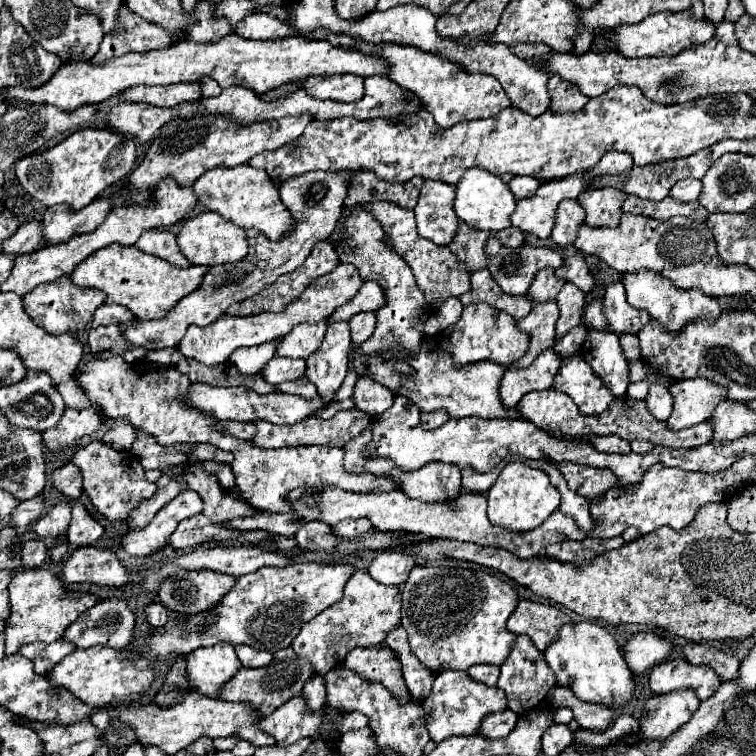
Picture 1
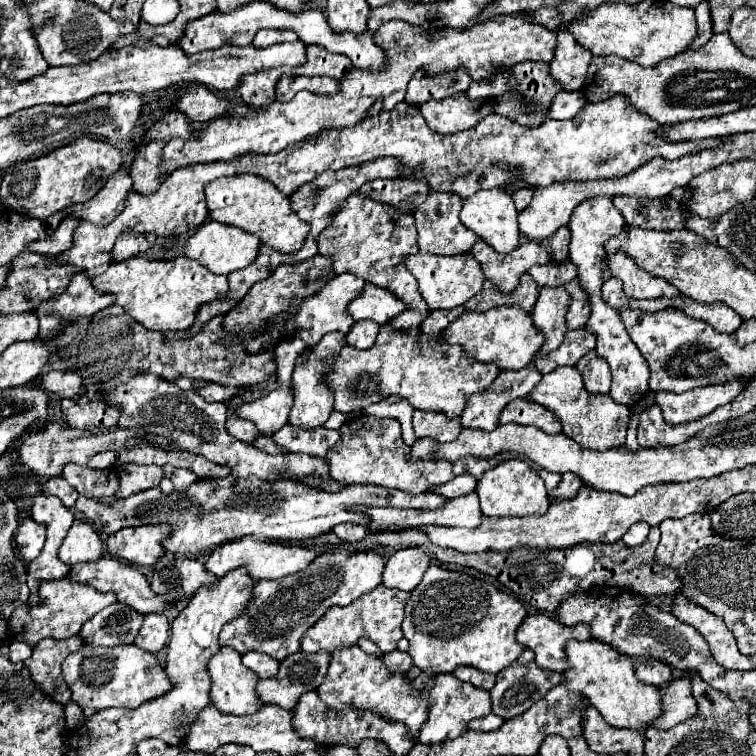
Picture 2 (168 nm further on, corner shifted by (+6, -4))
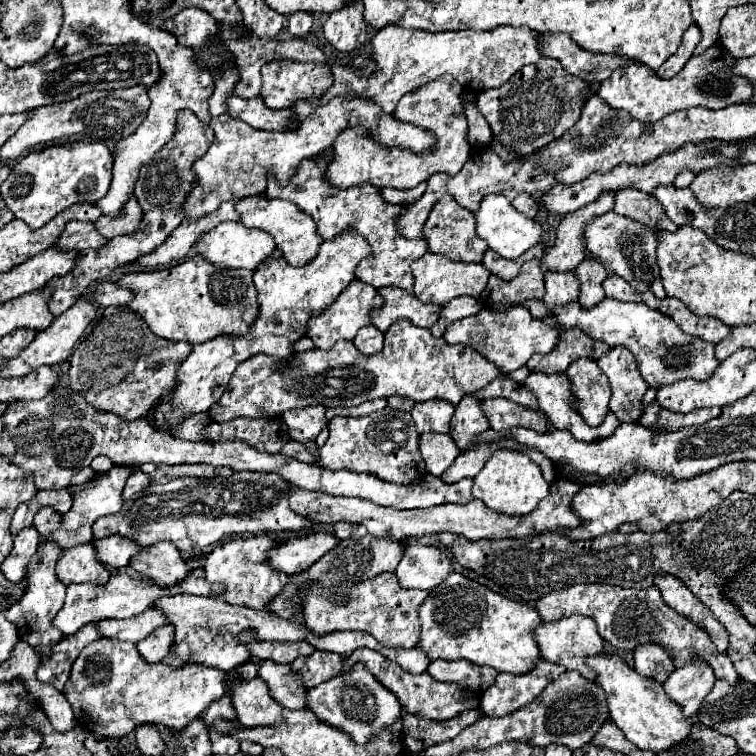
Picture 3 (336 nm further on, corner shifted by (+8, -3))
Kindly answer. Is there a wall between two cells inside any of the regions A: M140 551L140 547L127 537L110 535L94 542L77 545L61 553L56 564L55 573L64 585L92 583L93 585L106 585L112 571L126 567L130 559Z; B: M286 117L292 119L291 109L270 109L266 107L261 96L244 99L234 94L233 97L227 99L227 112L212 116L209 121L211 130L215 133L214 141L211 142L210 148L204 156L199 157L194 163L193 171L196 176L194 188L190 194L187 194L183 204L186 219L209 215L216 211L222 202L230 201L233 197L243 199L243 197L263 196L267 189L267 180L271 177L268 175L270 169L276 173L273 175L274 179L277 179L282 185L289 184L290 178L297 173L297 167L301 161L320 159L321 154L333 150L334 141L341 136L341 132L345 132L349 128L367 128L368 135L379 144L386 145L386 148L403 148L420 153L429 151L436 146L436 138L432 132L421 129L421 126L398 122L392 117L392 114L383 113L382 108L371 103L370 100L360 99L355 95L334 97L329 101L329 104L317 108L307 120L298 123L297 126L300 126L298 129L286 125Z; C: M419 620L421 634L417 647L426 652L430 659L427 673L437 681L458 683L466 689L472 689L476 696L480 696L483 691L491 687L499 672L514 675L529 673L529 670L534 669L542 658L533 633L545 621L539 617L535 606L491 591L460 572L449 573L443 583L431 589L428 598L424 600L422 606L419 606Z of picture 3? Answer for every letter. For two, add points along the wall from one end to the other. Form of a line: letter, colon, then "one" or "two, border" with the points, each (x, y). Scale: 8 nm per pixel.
A: two, border (92, 542), (96, 559), (112, 570)
B: two, border (226, 112), (262, 130), (284, 131), (292, 128)
C: two, border (431, 662), (434, 659), (451, 660), (461, 658), (475, 664), (491, 666), (499, 671)

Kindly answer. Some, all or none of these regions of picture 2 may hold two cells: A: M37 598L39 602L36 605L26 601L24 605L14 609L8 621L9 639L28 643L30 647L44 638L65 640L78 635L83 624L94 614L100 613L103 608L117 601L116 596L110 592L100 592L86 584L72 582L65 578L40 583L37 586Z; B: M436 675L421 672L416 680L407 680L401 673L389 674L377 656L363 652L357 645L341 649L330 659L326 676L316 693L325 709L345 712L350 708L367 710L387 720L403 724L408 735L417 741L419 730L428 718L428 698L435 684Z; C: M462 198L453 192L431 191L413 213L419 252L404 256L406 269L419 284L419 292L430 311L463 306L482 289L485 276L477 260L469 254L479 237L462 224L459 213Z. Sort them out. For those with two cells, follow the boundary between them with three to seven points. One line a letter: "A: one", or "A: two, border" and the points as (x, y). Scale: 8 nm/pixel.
A: one
B: one
C: two, border (419, 252), (440, 255), (468, 253)

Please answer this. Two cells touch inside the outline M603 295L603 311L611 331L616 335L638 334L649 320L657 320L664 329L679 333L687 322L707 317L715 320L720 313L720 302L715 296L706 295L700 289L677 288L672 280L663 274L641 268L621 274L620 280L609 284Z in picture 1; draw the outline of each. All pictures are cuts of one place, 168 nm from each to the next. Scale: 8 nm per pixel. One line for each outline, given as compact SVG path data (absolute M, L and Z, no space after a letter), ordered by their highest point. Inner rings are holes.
M641 268L641 270L621 274L626 299L628 304L634 308L644 309L650 314L650 319L657 320L664 329L679 333L687 322L696 318L707 317L715 320L720 313L720 302L715 296L706 295L700 289L677 288L672 280L663 274Z
M621 280L609 284L603 295L603 311L611 331L616 335L638 334L646 323L651 320L650 314L644 309L634 308L628 304L625 289Z

